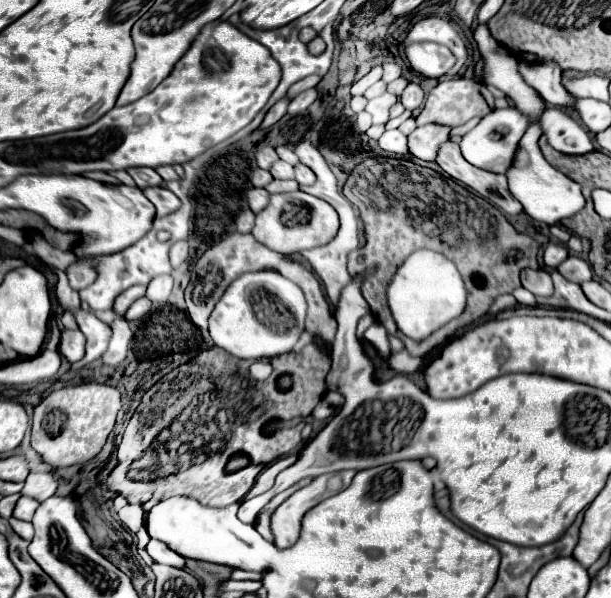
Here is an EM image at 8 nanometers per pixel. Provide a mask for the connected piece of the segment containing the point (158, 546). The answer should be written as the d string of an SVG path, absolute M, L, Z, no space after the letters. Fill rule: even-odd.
M151 540L147 544L147 552L159 564L167 564L167 566L175 566L175 568L185 568L185 558L179 556L177 552L169 550L167 544L163 544L159 540Z

